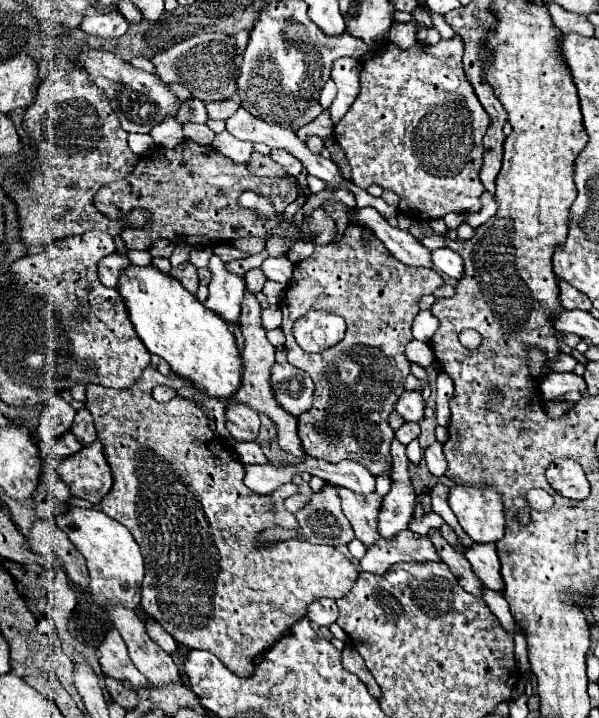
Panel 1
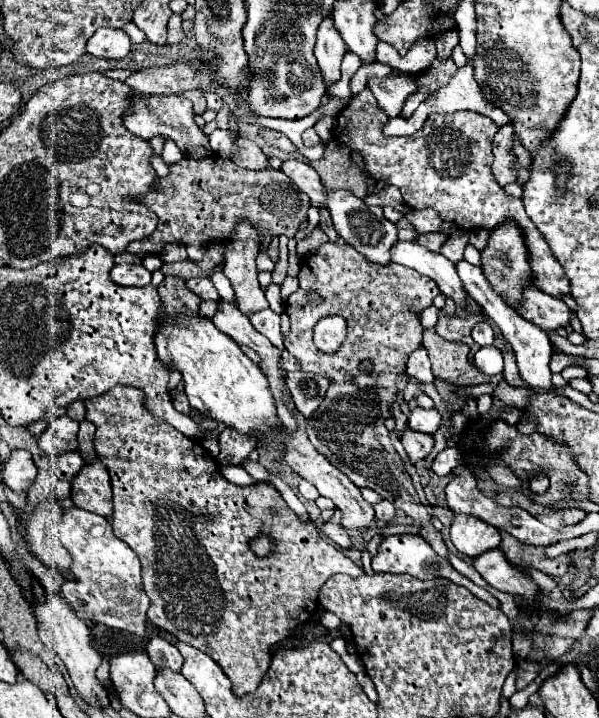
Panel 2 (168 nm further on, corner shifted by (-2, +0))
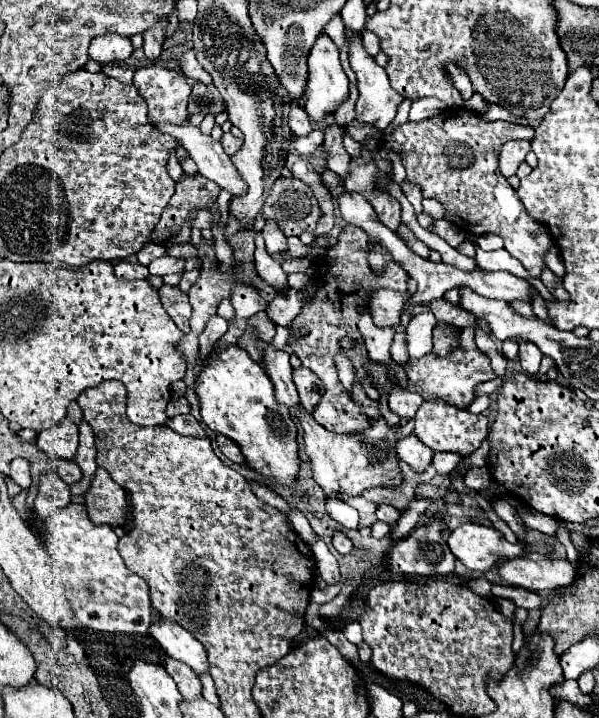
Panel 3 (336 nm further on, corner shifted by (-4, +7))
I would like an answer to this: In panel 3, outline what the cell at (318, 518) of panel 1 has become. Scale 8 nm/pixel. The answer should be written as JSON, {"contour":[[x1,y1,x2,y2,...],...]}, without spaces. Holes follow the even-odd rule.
{"contour":[[343,531,333,533,333,545,339,553,351,553,353,551,353,541]]}

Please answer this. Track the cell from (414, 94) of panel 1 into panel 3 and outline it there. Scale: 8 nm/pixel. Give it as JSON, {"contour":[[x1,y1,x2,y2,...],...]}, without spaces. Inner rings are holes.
{"contour":[[449,109,449,113,439,113,419,123,407,121,399,129,395,129,389,137,381,139,381,149,393,151,395,155,399,155,407,171,405,183,417,185,423,197,439,201,445,207,447,221,461,225,461,229,469,231,471,235,485,235,485,233,499,235,505,241,505,249,523,263,527,273,531,277,541,277,543,269,547,269,545,255,551,249,553,239,541,223,535,223,527,215,517,191,507,183,507,179,499,171,499,151,501,151,501,145,509,139,533,139,533,129,525,125,505,123,505,121,483,121,475,113,467,113,463,109,459,111]]}

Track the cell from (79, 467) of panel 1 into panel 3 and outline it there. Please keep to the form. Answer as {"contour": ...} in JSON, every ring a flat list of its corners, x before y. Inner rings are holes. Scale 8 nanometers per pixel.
{"contour":[[99,467,89,491,83,495,85,507,89,511,89,519,97,525,107,523,111,527,123,527,129,519,127,509,127,495,125,491,113,483,107,469]]}

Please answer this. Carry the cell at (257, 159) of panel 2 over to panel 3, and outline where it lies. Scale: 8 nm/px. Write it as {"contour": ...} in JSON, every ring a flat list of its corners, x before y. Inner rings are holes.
{"contour":[[223,133,221,143,223,143,223,149,227,151,227,155,235,155,241,149,241,145,243,145,243,141,237,139,237,137,233,137,231,133]]}

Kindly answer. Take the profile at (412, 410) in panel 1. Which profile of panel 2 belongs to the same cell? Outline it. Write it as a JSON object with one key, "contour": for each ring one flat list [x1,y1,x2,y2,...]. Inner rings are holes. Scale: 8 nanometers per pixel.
{"contour":[[413,408,409,414,409,428,423,434,435,434,441,426,441,416,437,410,425,410,425,408]]}

